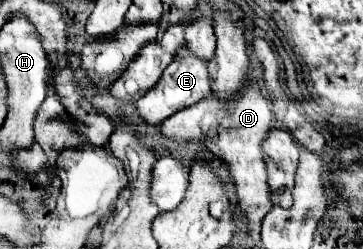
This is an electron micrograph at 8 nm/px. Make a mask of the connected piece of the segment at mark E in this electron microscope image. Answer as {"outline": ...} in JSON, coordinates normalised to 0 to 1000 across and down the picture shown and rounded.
{"outline":[[[512,185],[490,193],[485,233],[468,249],[468,265],[446,289],[435,337],[424,353],[413,353],[380,410],[380,466],[397,490],[413,498],[435,498],[446,482],[457,482],[468,458],[529,426],[534,410],[567,394],[567,378],[579,378],[579,313],[573,313],[573,281],[567,281],[567,249],[551,241],[529,201],[518,201]]]}

